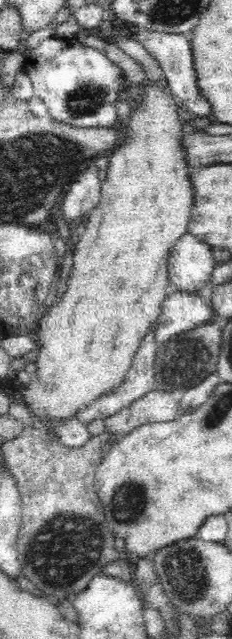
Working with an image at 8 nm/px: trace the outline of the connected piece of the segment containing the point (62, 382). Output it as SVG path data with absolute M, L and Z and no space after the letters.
M149 78L147 83L143 85L143 91L139 93L139 100L137 105L131 109L129 121L125 123L124 131L128 131L129 139L125 139L125 143L121 143L121 147L116 147L113 151L108 153L109 166L107 169L106 179L101 184L101 197L94 207L94 211L90 212L87 222L84 223L81 231L81 241L76 243L77 249L75 249L75 257L73 257L73 269L69 275L69 281L67 281L67 291L57 299L56 305L46 308L47 313L43 313L41 321L39 321L39 329L36 329L36 343L39 343L41 347L41 353L37 357L37 381L35 381L35 375L33 375L33 381L27 383L27 387L21 387L19 393L23 395L23 401L27 403L27 407L31 409L33 415L37 415L35 419L49 418L49 422L61 422L67 418L76 418L76 415L88 407L90 403L93 403L95 399L101 397L103 394L107 394L110 391L120 386L120 383L125 381L125 376L128 374L135 354L139 349L141 340L148 334L148 331L156 323L156 319L160 316L162 311L162 303L168 296L169 291L167 290L168 285L168 257L169 251L175 245L175 242L185 233L188 232L188 224L190 221L192 207L194 205L193 199L193 184L189 181L189 175L191 169L189 164L186 162L186 154L183 151L182 146L182 132L184 131L181 117L179 117L179 108L174 103L174 97L170 89L160 89L157 80Z

